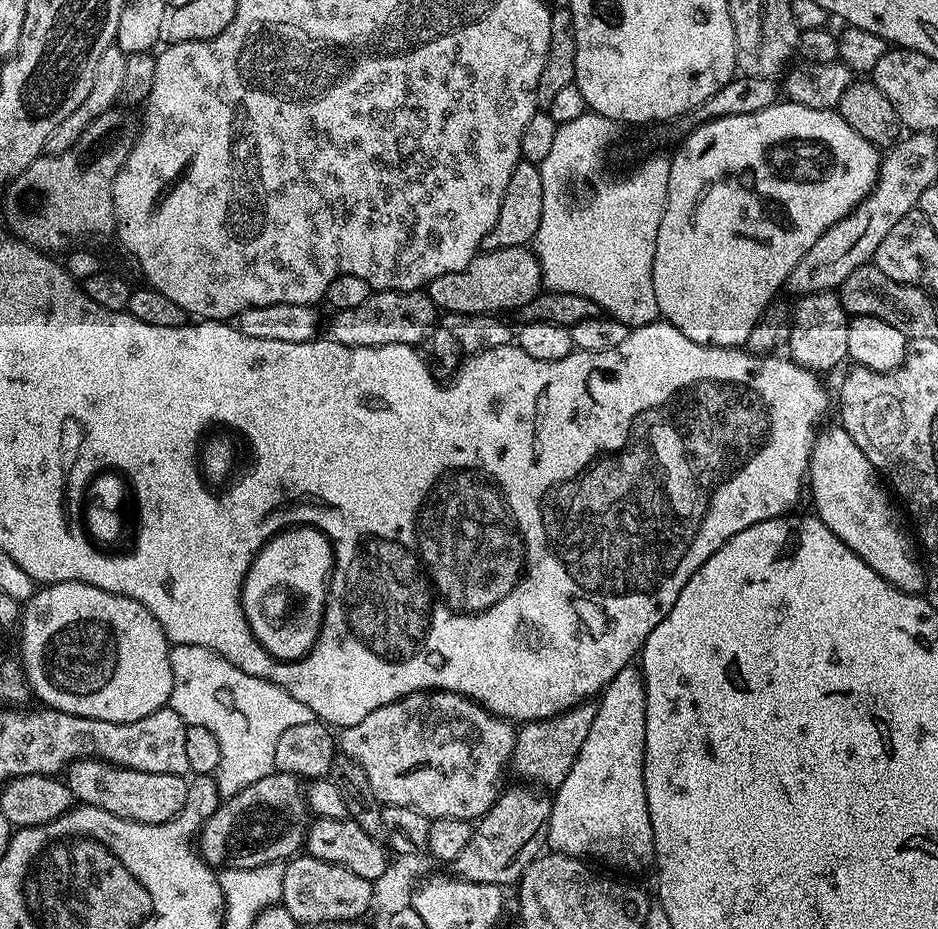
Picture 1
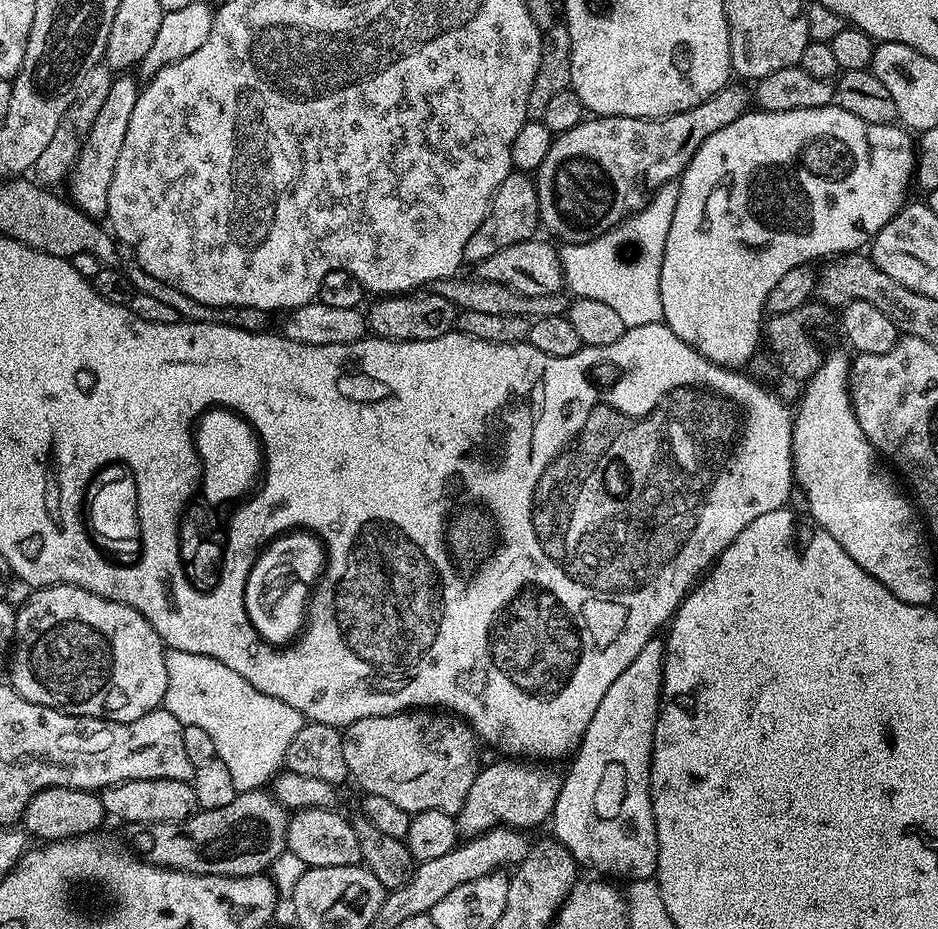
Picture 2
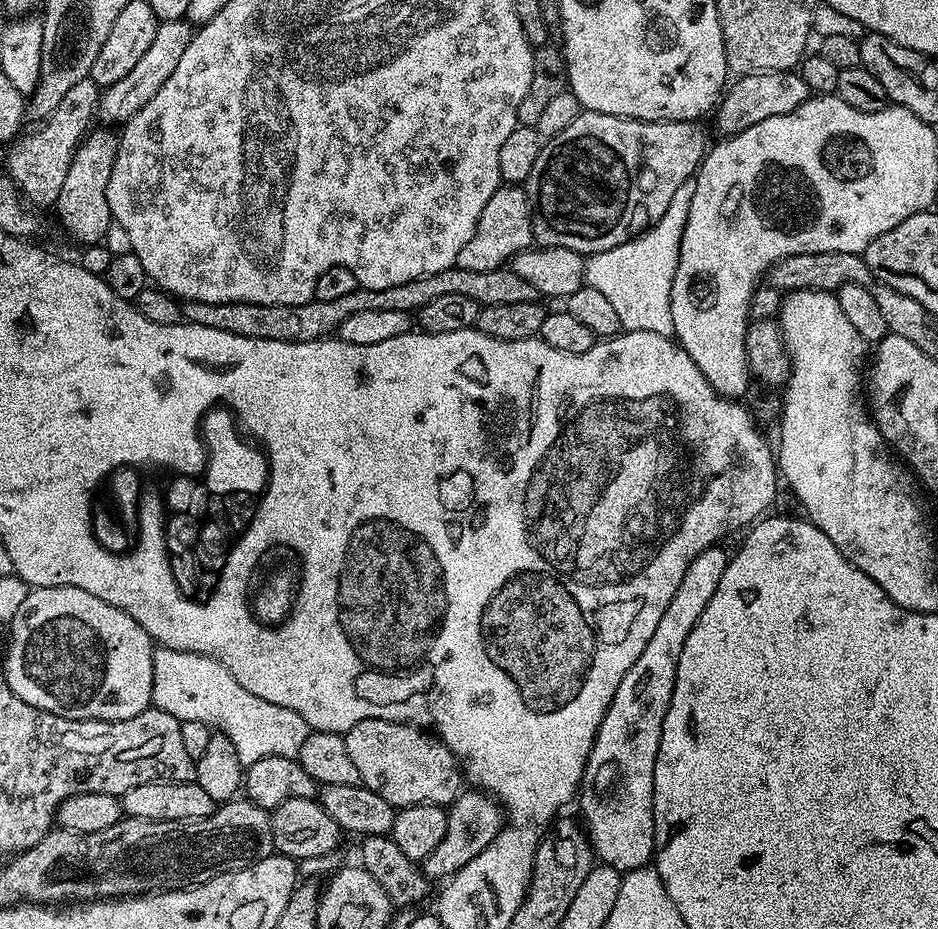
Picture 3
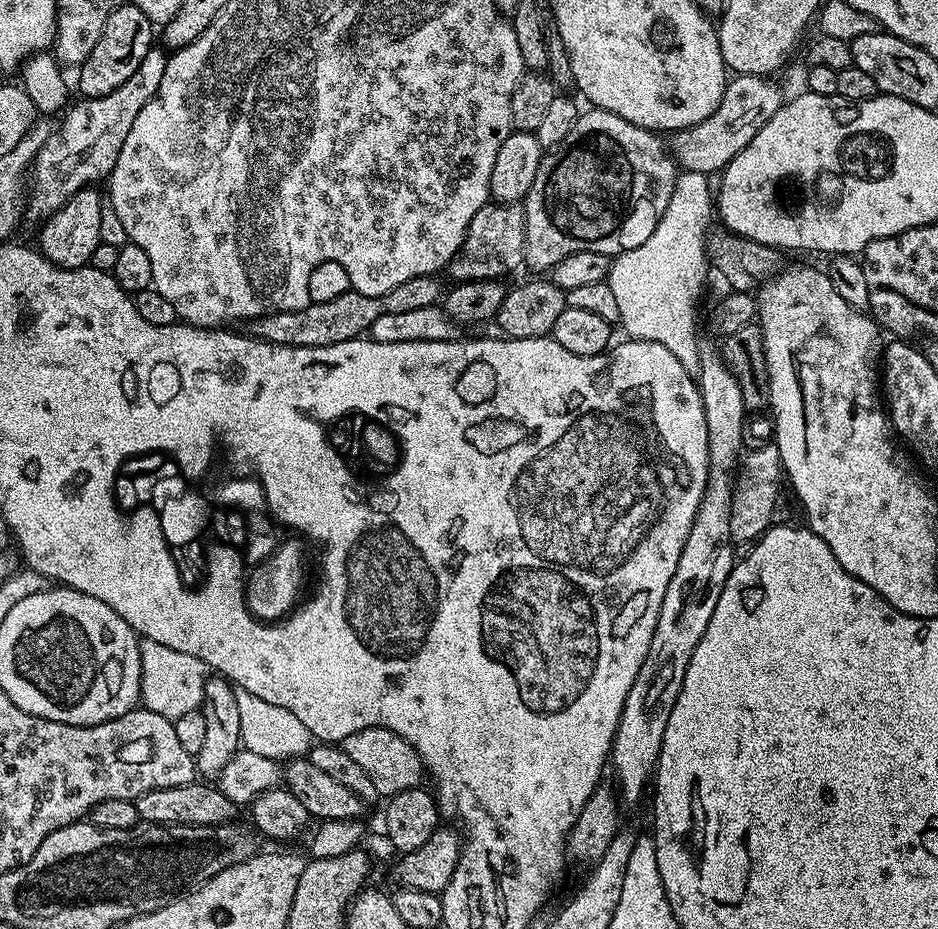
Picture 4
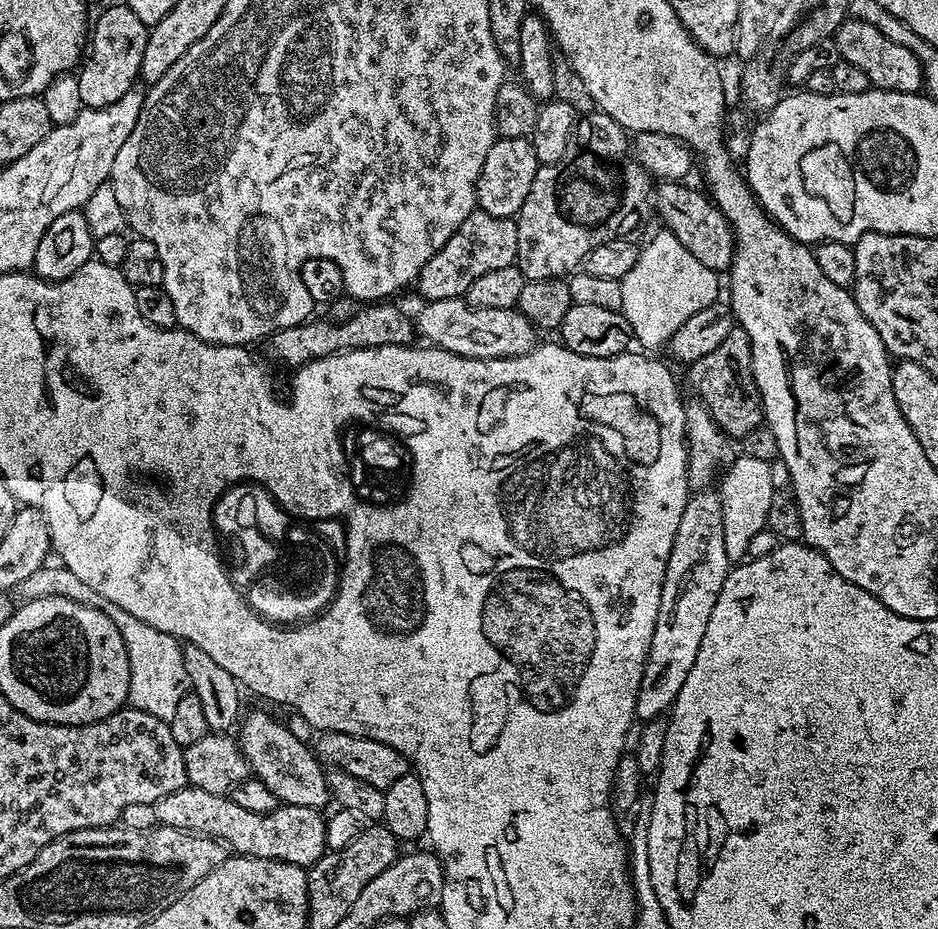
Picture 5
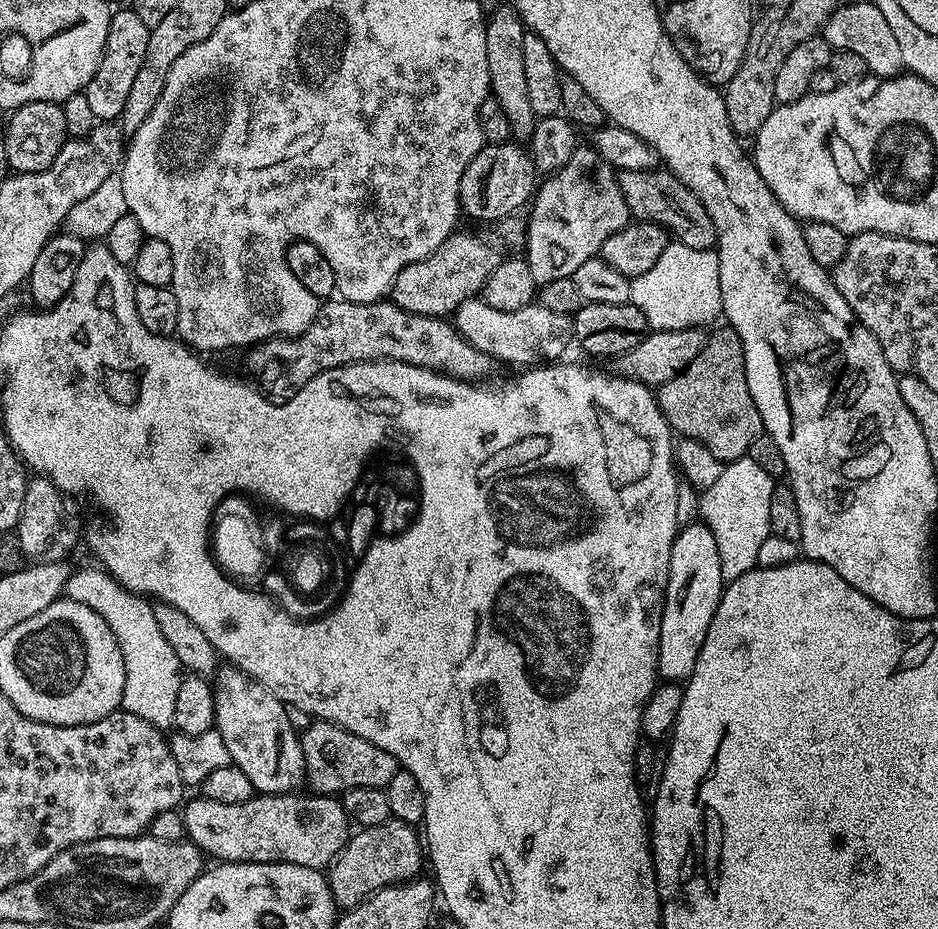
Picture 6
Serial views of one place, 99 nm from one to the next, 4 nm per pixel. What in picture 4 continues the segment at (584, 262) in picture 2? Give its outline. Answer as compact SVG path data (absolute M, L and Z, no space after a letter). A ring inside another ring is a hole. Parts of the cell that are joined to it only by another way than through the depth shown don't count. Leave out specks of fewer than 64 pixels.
M681 171L676 178L674 194L660 216L654 234L650 234L642 246L621 252L615 257L611 261L606 281L610 290L614 290L619 323L624 324L627 335L634 340L649 340L666 346L666 350L670 350L670 354L682 362L684 369L693 374L699 373L702 351L702 345L696 341L696 299L704 288L704 275L710 272L710 264L706 259L706 233L709 231L708 219L714 216L714 188L708 185L708 180L705 173Z

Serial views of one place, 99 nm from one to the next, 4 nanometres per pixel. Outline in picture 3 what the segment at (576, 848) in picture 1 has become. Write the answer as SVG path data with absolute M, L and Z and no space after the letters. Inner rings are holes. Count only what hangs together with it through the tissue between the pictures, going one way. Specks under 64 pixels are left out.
M720 546L700 552L686 566L682 586L674 590L662 622L658 622L646 650L638 654L638 662L626 670L626 678L618 682L618 690L598 726L594 746L588 755L584 779L580 782L578 804L584 815L583 825L592 843L595 859L621 874L643 868L656 851L654 830L654 762L658 758L658 742L662 742L662 722L674 694L674 678L678 674L678 658L682 646L694 630L694 622L702 618L702 610L714 598L718 582L726 570L730 556Z

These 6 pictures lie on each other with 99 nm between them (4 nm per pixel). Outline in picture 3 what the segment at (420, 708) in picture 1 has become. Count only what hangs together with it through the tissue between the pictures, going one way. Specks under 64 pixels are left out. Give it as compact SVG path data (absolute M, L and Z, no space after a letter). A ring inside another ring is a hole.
M363 720L343 733L346 754L358 766L360 783L399 810L419 804L451 805L462 791L462 764L439 736L415 724Z

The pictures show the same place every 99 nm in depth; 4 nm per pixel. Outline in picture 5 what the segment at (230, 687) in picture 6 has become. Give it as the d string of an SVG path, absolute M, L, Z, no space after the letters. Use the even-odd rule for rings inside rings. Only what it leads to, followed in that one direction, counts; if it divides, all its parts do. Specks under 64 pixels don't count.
M252 712L238 724L238 743L242 754L248 760L248 767L255 779L261 780L274 794L280 804L310 806L321 810L330 804L328 777L325 765L316 758L315 751L308 748L283 724L268 712Z

